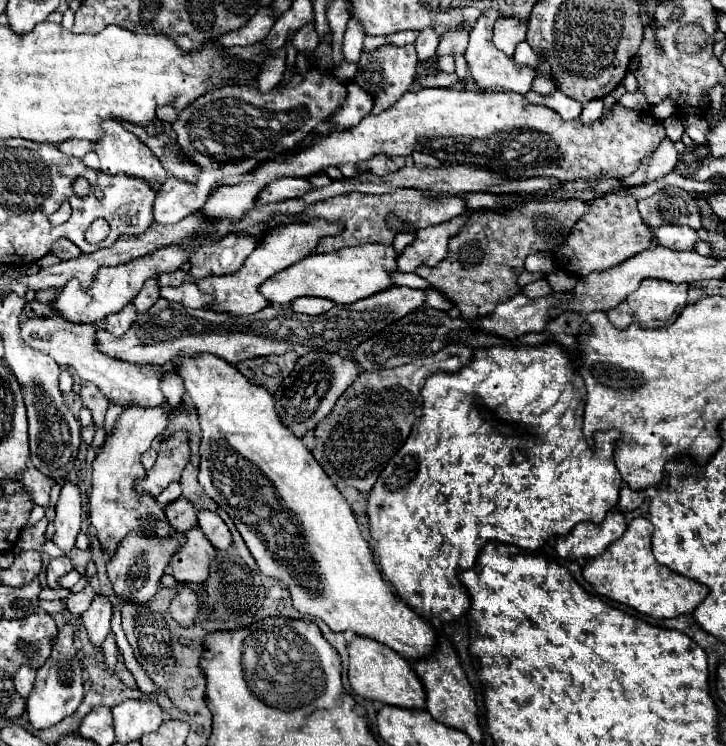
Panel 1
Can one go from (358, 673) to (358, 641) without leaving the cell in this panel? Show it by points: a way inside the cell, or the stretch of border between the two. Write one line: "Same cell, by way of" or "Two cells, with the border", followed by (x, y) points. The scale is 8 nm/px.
Same cell, by way of (362, 658)

